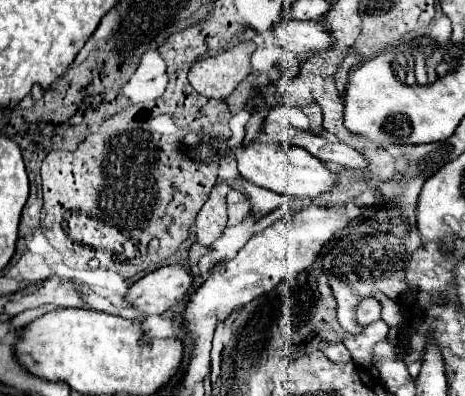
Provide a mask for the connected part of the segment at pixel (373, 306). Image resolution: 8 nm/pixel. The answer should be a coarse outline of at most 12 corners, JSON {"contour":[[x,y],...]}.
{"contour":[[373,297],[357,307],[357,321],[369,325],[381,319],[381,303]]}

